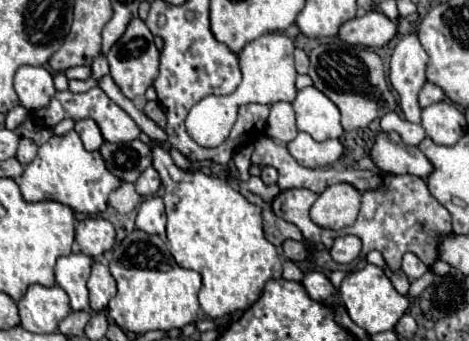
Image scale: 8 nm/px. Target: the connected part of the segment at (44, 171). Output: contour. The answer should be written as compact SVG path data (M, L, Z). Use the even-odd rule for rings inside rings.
M68 131L62 137L52 135L50 141L38 149L36 159L26 165L20 177L20 191L26 201L36 203L52 199L86 215L104 213L108 207L108 195L120 185L122 181L108 171L100 151L86 151L76 131Z

